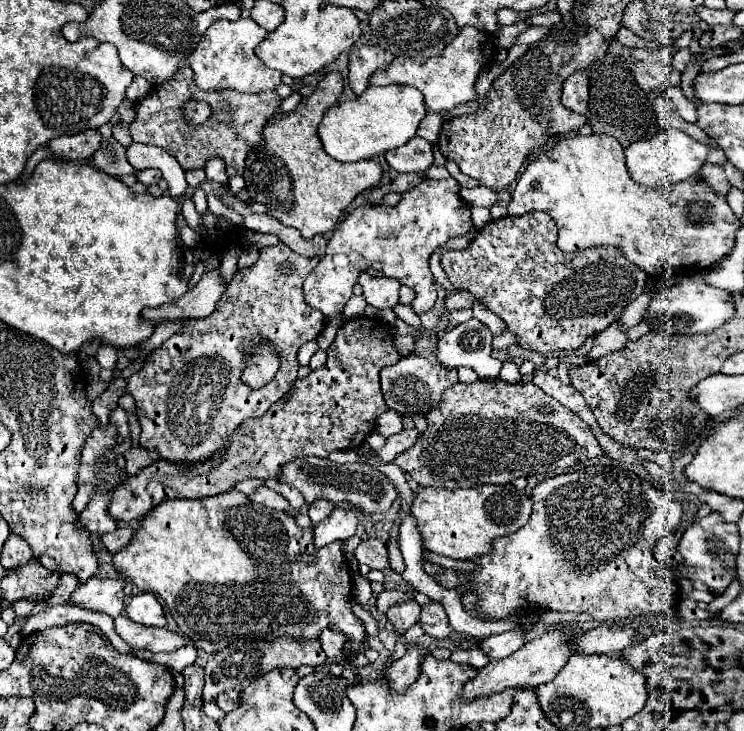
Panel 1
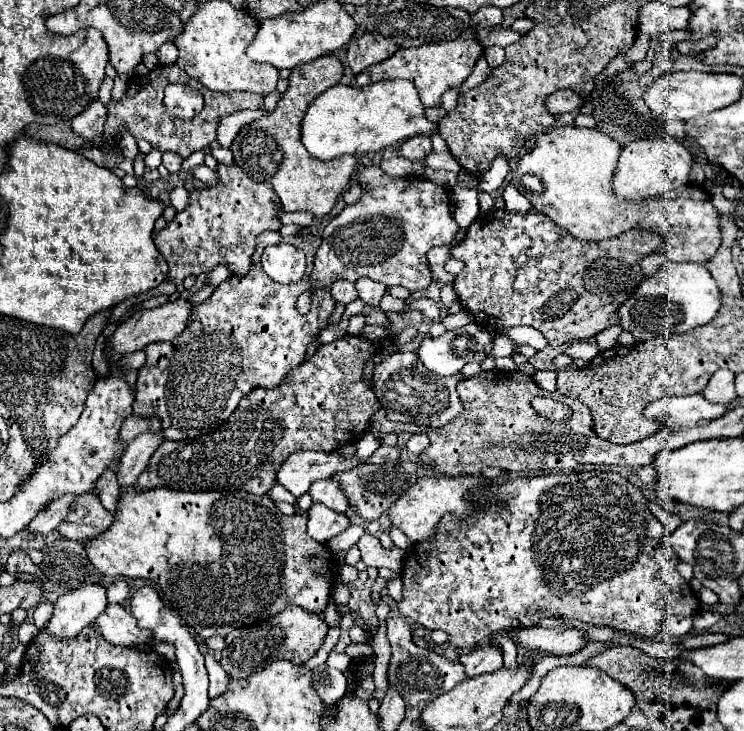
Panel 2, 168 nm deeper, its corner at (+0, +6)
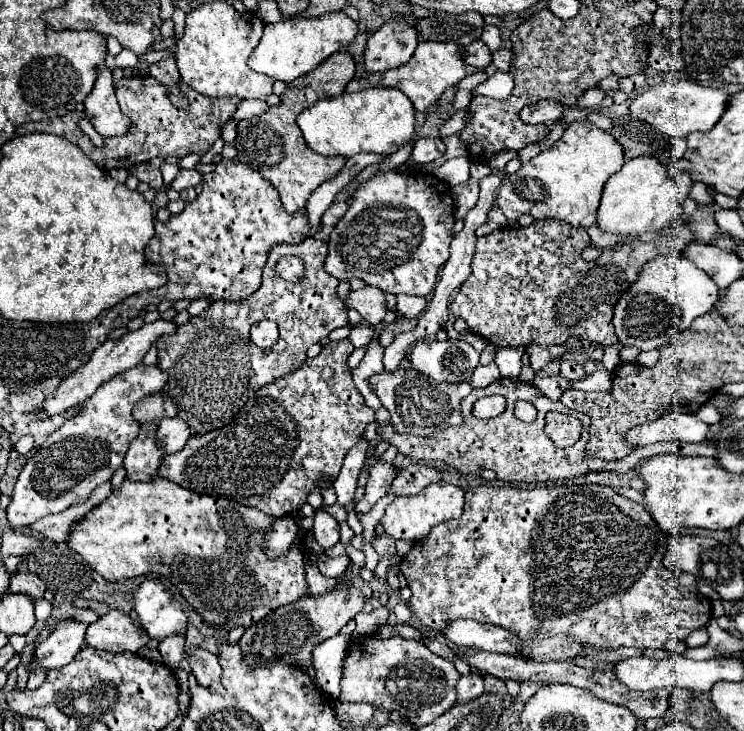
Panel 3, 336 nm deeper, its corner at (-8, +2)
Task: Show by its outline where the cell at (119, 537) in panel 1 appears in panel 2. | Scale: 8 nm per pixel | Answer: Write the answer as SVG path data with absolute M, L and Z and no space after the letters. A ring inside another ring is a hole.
M87 493L83 497L77 497L75 505L71 505L71 513L67 513L57 533L67 539L83 543L103 533L109 525L111 525L111 513L99 503L97 495Z

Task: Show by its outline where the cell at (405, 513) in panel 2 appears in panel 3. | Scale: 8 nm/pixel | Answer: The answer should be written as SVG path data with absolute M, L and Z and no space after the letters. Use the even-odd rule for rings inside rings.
M441 481L431 483L415 497L397 497L393 503L389 503L385 509L385 515L381 519L381 525L383 525L385 533L391 537L417 543L421 539L425 539L435 525L439 525L447 519L459 517L461 507L463 507L463 497L465 497L465 491L459 485L441 483Z

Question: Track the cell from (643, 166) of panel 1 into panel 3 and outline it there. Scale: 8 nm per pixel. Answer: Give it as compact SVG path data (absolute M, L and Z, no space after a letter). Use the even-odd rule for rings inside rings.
M657 157L629 159L625 161L623 169L611 175L603 187L601 205L597 211L597 225L623 237L635 237L645 231L667 227L683 211L683 201L687 199L691 185L693 181L687 173L671 177L667 165L661 163Z

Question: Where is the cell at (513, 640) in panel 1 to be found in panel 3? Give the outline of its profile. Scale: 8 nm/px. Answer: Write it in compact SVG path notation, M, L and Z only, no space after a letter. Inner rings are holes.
M477 671L463 675L457 683L457 703L467 703L485 691L485 677Z

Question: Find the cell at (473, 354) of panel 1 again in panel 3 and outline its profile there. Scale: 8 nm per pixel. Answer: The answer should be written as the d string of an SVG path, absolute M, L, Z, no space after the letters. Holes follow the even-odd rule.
M421 341L409 353L413 369L435 381L471 381L479 353L467 341Z

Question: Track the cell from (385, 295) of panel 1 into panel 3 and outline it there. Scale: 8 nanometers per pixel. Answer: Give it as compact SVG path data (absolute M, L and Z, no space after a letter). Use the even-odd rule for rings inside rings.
M365 285L363 289L351 291L349 307L357 309L361 313L361 317L373 327L379 325L387 315L385 293L379 287L373 287L373 285Z

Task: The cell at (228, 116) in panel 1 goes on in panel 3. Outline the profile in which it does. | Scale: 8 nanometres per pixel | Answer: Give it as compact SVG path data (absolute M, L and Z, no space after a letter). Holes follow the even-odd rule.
M129 77L129 79L121 79L117 83L117 101L119 107L123 111L123 115L127 115L131 119L131 129L121 135L121 137L107 137L105 145L101 149L95 149L89 141L89 137L79 129L77 121L79 121L79 113L67 113L65 117L59 117L55 121L39 121L39 123L25 123L17 129L19 135L29 135L35 131L43 131L43 133L53 133L59 137L65 137L67 141L75 143L77 147L81 147L81 151L101 169L109 171L109 169L129 169L135 163L143 163L149 161L153 157L185 157L189 153L197 153L197 155L205 155L213 143L221 137L221 129L227 121L231 121L231 117L235 115L237 105L241 103L239 97L223 97L223 99L211 99L211 97L203 97L201 93L197 93L195 89L191 89L189 85L185 85L183 81L177 83L181 93L185 93L189 97L189 109L177 109L173 107L173 103L169 101L169 89L167 85L161 85L157 79L153 77Z

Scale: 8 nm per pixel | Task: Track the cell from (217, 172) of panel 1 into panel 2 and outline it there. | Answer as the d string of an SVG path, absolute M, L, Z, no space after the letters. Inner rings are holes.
M245 109L245 111L237 111L233 115L227 115L219 121L219 129L217 129L217 141L221 147L229 147L235 139L235 135L239 133L239 129L243 125L247 125L249 121L255 121L255 117L265 115L265 111L261 109Z

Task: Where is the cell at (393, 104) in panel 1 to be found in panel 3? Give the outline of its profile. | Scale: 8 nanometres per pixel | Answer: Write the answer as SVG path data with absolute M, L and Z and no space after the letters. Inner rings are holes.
M373 87L357 93L341 93L337 97L319 99L313 107L297 117L307 145L325 157L343 155L345 159L357 153L389 155L415 137L415 107L409 97L391 87Z

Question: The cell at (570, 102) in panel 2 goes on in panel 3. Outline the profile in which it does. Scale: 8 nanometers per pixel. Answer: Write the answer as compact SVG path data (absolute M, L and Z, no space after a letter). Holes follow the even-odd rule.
M539 101L535 105L527 105L523 111L521 111L521 119L525 123L557 123L561 117L563 117L563 111L567 107L559 101Z

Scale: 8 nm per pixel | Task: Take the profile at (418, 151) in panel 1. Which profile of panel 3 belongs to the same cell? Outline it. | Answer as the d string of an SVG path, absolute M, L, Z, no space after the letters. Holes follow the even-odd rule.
M427 137L427 139L419 139L413 145L411 151L411 159L415 163L431 163L437 157L441 157L445 153L445 143L437 137Z

